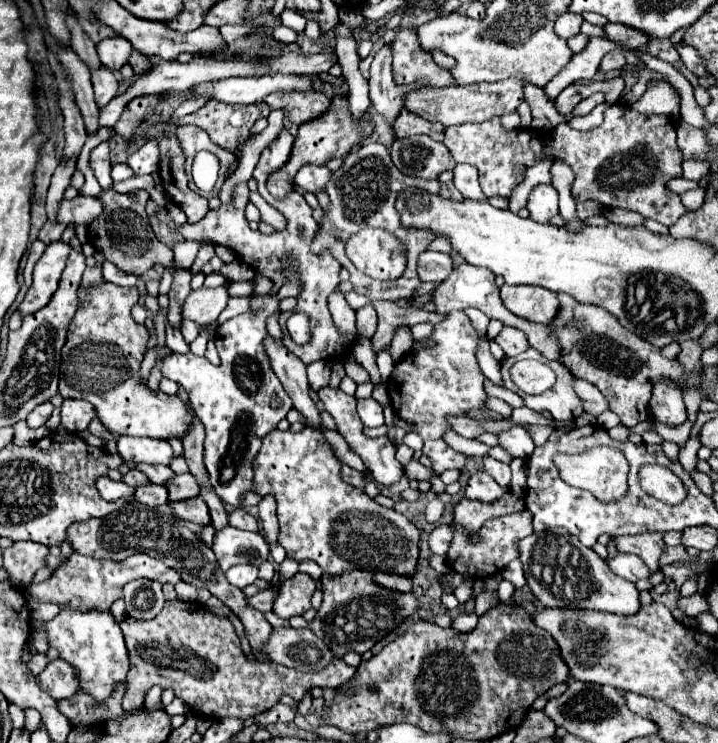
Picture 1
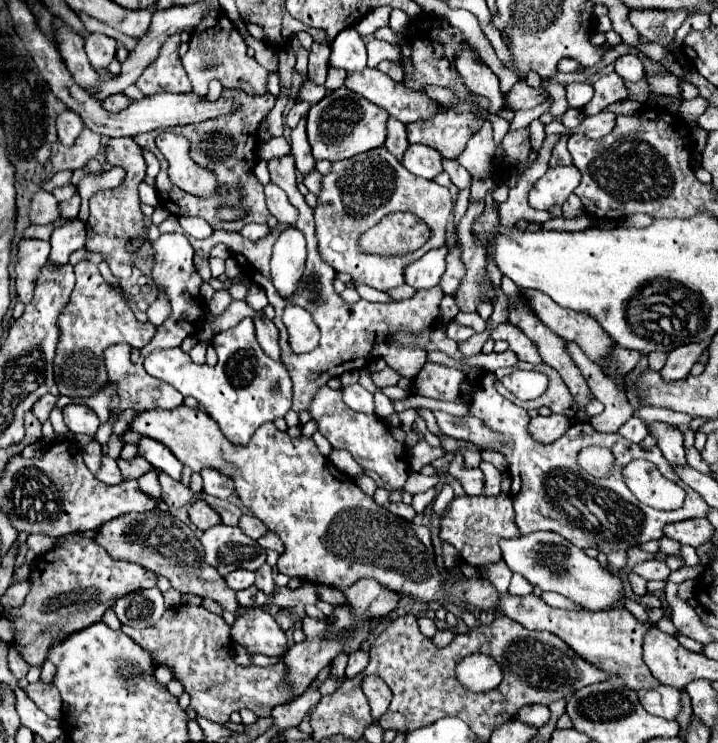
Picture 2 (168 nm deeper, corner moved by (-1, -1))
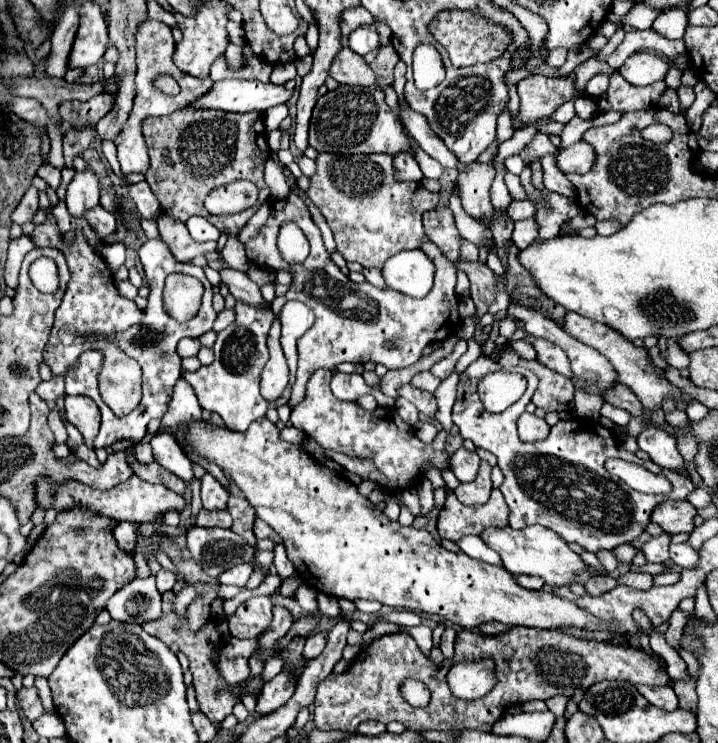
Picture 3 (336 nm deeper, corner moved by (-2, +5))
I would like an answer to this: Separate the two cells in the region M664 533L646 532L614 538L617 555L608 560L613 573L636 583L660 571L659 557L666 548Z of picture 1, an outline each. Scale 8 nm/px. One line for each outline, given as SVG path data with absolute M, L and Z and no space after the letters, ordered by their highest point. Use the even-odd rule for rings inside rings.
M646 532L640 535L628 535L614 538L615 548L619 553L632 553L641 557L648 569L655 573L660 571L659 557L666 548L664 533Z
M617 552L614 558L608 560L608 565L613 573L633 583L641 579L649 579L652 575L641 557L632 553Z

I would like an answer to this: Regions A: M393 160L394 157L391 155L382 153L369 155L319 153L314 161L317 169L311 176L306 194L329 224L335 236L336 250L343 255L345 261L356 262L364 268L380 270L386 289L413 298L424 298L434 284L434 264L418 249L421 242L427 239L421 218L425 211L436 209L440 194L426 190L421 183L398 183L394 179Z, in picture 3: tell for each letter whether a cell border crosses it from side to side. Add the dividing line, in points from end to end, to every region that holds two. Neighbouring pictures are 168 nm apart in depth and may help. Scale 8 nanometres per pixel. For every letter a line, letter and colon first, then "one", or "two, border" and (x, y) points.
A: two, border (417, 249), (404, 249), (391, 255), (381, 265), (380, 269)

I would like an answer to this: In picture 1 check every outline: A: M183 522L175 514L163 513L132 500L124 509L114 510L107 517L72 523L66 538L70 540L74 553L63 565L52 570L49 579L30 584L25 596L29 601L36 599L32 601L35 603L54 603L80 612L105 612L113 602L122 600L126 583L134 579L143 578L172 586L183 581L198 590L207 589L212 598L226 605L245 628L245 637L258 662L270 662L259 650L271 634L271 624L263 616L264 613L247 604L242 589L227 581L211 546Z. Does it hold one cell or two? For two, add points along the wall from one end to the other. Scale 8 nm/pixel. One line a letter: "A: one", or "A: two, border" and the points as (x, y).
A: two, border (74, 552), (113, 560), (122, 560), (135, 553), (144, 552), (170, 566), (180, 580)

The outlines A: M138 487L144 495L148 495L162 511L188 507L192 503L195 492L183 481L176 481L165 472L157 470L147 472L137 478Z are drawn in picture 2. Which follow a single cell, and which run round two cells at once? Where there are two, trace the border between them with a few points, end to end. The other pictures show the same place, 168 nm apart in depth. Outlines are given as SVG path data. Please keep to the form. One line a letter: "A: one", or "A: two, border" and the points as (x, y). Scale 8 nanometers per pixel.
A: two, border (159, 472), (157, 478), (160, 485), (161, 498), (170, 509)

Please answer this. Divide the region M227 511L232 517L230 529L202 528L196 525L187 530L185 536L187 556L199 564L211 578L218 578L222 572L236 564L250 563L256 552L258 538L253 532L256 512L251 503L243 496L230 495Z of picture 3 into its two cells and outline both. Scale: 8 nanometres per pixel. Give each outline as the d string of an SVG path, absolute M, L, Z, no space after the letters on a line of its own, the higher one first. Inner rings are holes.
M230 495L227 511L232 517L230 530L241 536L246 541L246 544L256 550L258 538L253 532L256 512L254 512L251 503L243 496Z
M193 526L185 536L186 554L211 578L236 564L250 563L256 550L230 529Z

